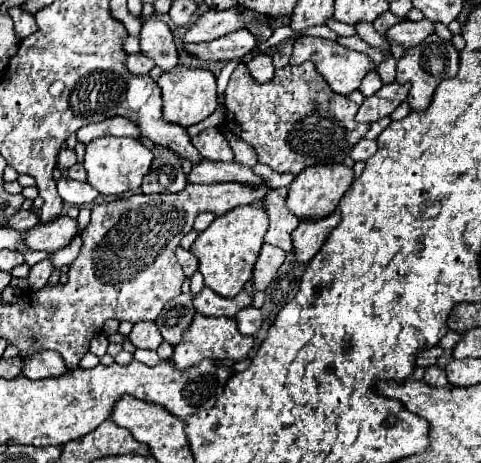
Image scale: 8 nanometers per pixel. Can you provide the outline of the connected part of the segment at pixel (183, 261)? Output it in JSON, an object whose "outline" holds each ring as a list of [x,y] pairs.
{"outline":[[[179,248],[179,252],[177,252],[177,260],[179,260],[179,264],[181,264],[181,268],[183,268],[183,272],[185,272],[187,278],[195,274],[195,270],[197,270],[197,260],[195,260],[195,256],[193,256],[191,252]]]}

